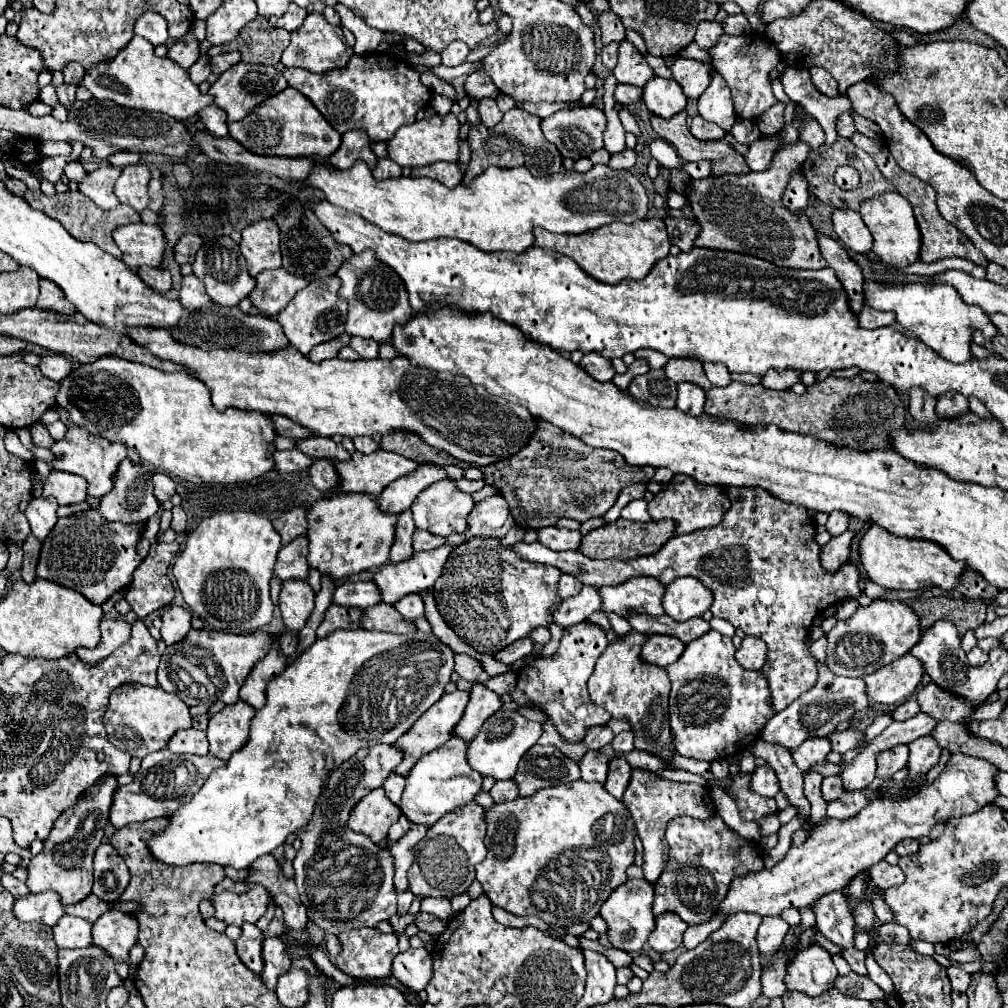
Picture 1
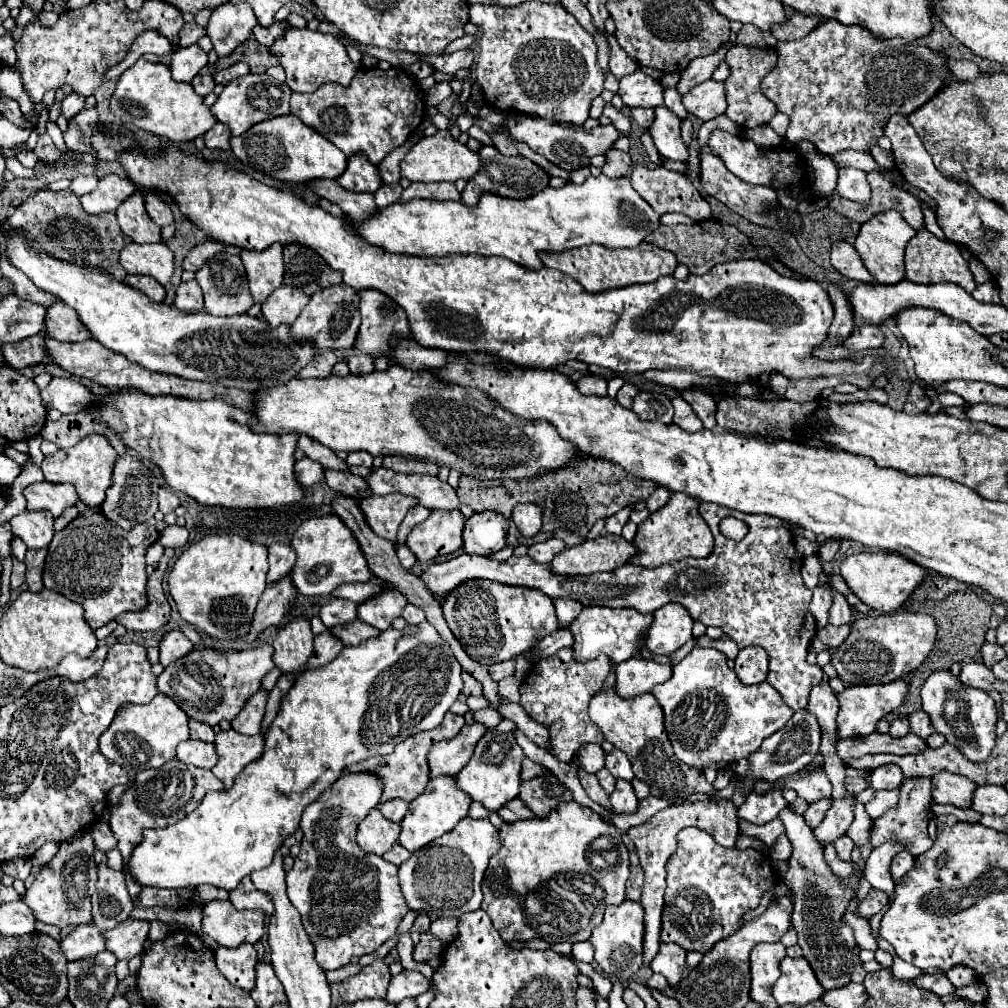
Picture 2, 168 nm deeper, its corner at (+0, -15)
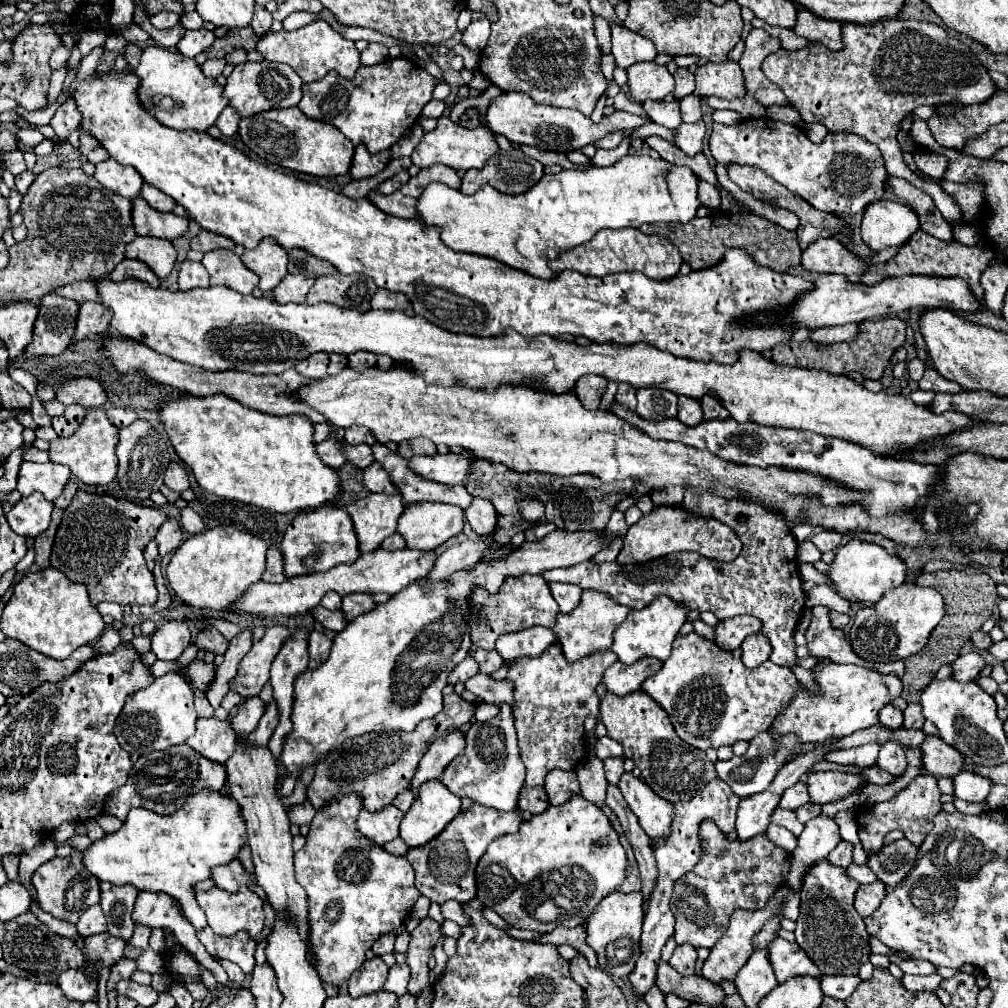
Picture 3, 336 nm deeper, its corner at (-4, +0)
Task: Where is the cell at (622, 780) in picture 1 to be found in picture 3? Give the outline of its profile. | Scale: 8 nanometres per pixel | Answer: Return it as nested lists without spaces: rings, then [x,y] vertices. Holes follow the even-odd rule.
[[[625,772],[619,782],[619,790],[639,820],[645,834],[657,842],[669,836],[669,826],[673,820],[673,804],[659,798],[643,780]]]

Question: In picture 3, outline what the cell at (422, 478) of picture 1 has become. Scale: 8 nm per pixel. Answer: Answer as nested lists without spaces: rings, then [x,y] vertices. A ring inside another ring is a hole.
[[[369,494],[367,498],[347,506],[357,534],[359,552],[373,552],[387,536],[395,534],[403,508],[401,496],[389,494]]]

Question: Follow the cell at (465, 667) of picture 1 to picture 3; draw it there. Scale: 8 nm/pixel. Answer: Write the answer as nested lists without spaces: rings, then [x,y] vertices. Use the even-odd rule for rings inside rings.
[[[467,656],[461,664],[457,664],[453,668],[453,672],[449,674],[449,684],[457,684],[457,682],[465,682],[467,678],[475,676],[479,672],[479,664],[475,662],[475,658]]]

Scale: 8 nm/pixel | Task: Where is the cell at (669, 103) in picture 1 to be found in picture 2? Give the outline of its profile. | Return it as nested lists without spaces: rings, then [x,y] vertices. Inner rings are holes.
[[[665,105],[655,107],[655,121],[649,127],[649,133],[653,137],[653,143],[665,159],[673,161],[687,161],[689,151],[681,141],[681,121],[677,115],[673,115]]]

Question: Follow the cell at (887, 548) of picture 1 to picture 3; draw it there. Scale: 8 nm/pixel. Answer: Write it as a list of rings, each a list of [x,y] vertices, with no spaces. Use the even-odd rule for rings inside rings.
[[[853,538],[837,550],[835,560],[829,564],[829,570],[825,572],[825,576],[829,576],[833,592],[845,598],[847,602],[851,604],[859,602],[865,606],[873,606],[877,604],[877,600],[881,600],[881,596],[887,590],[897,588],[905,582],[905,570],[907,570],[905,562],[897,556],[887,554],[879,544]]]

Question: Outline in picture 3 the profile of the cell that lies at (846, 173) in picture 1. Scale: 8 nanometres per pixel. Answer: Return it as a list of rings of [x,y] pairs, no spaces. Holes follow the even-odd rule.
[[[763,118],[763,122],[741,120],[733,126],[715,122],[709,148],[713,158],[717,160],[715,174],[719,178],[719,184],[727,188],[737,198],[737,202],[745,204],[751,210],[751,214],[763,218],[765,218],[765,202],[755,200],[749,192],[743,192],[737,184],[729,180],[727,174],[729,164],[757,166],[769,176],[773,176],[777,182],[785,184],[791,192],[799,194],[813,208],[831,214],[833,212],[857,214],[865,210],[869,204],[883,200],[883,194],[887,190],[885,186],[887,170],[879,148],[873,146],[869,140],[851,132],[827,134],[823,142],[815,144],[805,136],[801,128],[785,122],[775,122],[771,118]]]

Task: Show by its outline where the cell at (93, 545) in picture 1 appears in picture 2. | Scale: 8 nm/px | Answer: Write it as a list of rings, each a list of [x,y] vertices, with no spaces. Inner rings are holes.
[[[87,511],[73,519],[65,529],[57,531],[53,541],[47,547],[47,559],[45,559],[45,571],[43,571],[43,583],[47,589],[65,595],[67,599],[79,603],[85,609],[87,623],[97,629],[113,621],[117,615],[125,611],[139,611],[147,605],[145,601],[145,551],[157,541],[159,531],[153,525],[137,525],[131,531],[121,531],[115,523],[105,519],[101,513]]]

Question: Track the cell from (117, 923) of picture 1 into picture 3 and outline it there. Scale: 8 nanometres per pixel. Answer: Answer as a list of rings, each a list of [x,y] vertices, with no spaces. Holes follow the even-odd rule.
[[[139,892],[133,918],[137,924],[145,924],[151,928],[169,928],[177,936],[177,940],[183,944],[183,948],[187,952],[191,952],[199,964],[207,966],[215,974],[219,984],[227,986],[229,978],[227,978],[225,970],[205,950],[205,946],[197,940],[195,928],[185,918],[185,914],[183,914],[183,910],[175,898],[159,894],[159,892]]]

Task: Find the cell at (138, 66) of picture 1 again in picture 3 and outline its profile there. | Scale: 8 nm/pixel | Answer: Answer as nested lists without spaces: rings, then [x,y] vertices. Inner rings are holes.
[[[147,46],[143,50],[139,66],[135,68],[135,74],[141,78],[139,86],[141,104],[161,124],[175,130],[207,132],[207,128],[215,124],[219,114],[229,104],[227,98],[223,96],[223,86],[217,80],[207,78],[193,58],[185,58],[179,52],[171,52],[159,46]]]

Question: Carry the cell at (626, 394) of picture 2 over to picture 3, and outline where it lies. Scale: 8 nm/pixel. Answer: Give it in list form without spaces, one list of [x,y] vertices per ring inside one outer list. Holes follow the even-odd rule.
[[[619,384],[615,400],[617,400],[617,404],[621,404],[625,408],[635,410],[635,404],[637,404],[637,400],[635,400],[635,388],[629,386],[629,384]]]

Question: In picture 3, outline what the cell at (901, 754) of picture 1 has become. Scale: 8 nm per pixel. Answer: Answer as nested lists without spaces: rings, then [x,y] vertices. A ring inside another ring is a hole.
[[[895,742],[883,744],[881,752],[879,752],[877,766],[887,770],[893,776],[901,776],[905,772],[905,768],[907,768],[907,758],[905,758],[903,748],[899,744],[895,744]]]

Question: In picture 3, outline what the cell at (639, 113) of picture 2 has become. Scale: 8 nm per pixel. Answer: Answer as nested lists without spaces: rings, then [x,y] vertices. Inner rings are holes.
[[[647,100],[641,104],[647,112],[647,116],[665,126],[665,128],[679,128],[681,124],[681,112],[679,112],[679,102],[673,100],[673,102],[663,102],[663,100]]]

